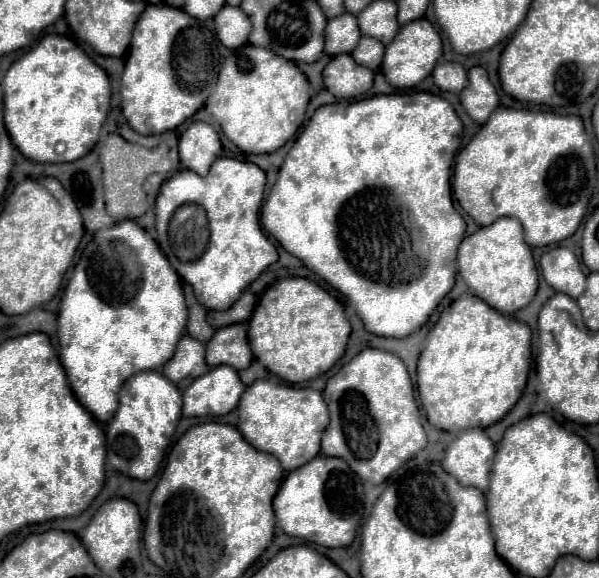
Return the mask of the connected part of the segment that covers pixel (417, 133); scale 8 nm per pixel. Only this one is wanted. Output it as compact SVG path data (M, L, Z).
M413 92L413 94L381 94L371 96L363 100L341 100L335 104L327 104L317 108L309 124L303 128L299 138L295 140L293 148L287 152L285 162L279 170L277 182L273 184L269 198L261 210L261 224L269 234L295 258L299 258L309 270L313 270L319 278L323 278L327 284L331 284L335 290L339 290L343 296L349 298L349 302L355 306L357 316L363 320L365 330L377 334L377 336L393 336L393 338L405 338L413 332L417 332L431 312L437 308L437 304L443 300L443 296L453 288L455 284L455 256L457 246L465 234L465 220L453 206L451 196L451 164L455 158L455 152L461 144L461 120L455 114L453 106L431 92Z

